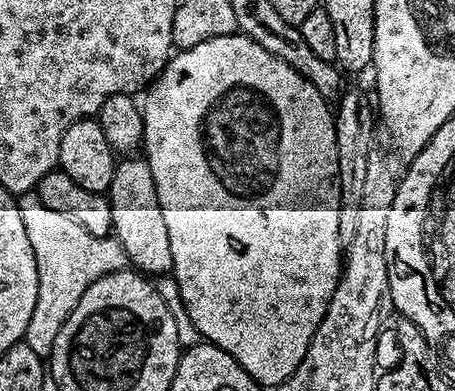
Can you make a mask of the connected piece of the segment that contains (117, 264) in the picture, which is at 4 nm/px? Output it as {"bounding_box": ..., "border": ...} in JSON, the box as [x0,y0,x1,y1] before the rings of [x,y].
{"bounding_box":[18,192,129,359],"border":[[[34,192],[22,194],[18,202],[21,223],[25,223],[25,231],[37,259],[37,304],[33,307],[29,327],[25,327],[22,344],[37,351],[39,357],[47,359],[53,351],[53,343],[57,343],[57,331],[61,331],[65,319],[73,315],[77,299],[81,299],[81,295],[85,295],[85,291],[89,291],[97,279],[118,269],[128,268],[129,262],[121,243],[114,236],[89,235],[89,231],[85,231],[81,223],[73,223],[69,215],[49,211],[49,207],[39,202]]]}

